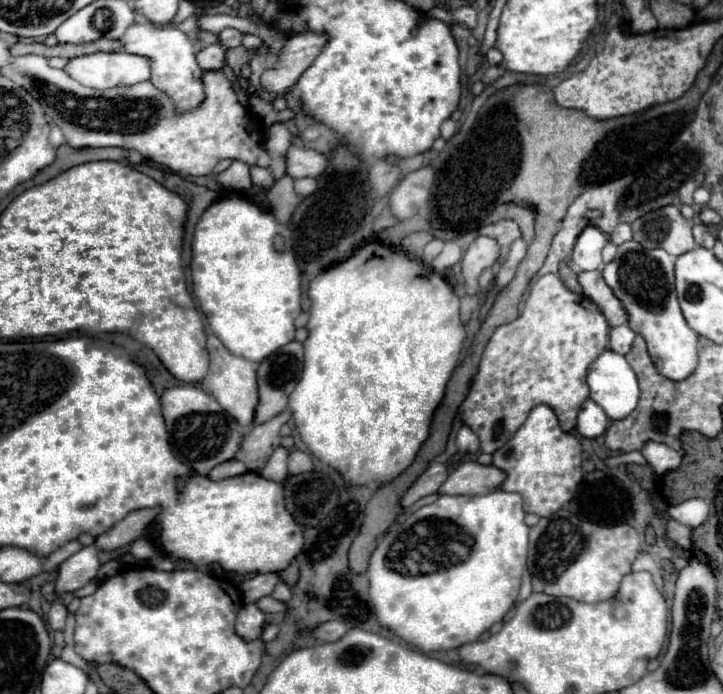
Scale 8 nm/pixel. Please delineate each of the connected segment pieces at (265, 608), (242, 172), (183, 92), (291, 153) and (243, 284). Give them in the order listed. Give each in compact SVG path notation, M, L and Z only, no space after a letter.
M261 597L255 605L259 605L259 609L263 611L263 613L275 613L275 611L285 611L285 603L281 603L281 601L275 601L273 597Z
M233 161L231 167L225 171L225 173L219 173L217 175L217 181L225 187L225 189L231 189L231 191L249 191L251 189L251 177L249 177L249 167L241 161Z
M135 23L123 35L125 53L147 57L151 63L151 83L157 89L163 89L177 105L177 109L193 109L203 101L203 69L195 61L195 47L191 39L179 31L175 25L153 25L153 23Z
M293 143L287 149L285 165L287 165L287 175L293 179L319 177L319 173L323 173L323 165L327 165L327 157L319 151Z
M237 193L225 195L211 203L201 215L199 223L195 225L191 251L193 293L207 317L211 331L227 349L231 349L231 353L261 363L279 347L295 339L293 321L301 313L301 271L295 263L289 225L279 223L269 211L257 207L247 197L241 197Z

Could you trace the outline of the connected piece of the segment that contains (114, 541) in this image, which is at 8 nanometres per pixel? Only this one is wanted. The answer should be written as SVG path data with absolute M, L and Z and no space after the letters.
M151 507L151 509L137 509L137 511L131 511L125 519L121 519L119 523L115 523L109 531L105 531L103 535L97 537L97 547L99 549L105 549L105 551L113 551L113 549L119 549L119 547L125 547L129 545L131 541L139 539L143 529L153 523L153 519L157 517L161 509L159 507Z

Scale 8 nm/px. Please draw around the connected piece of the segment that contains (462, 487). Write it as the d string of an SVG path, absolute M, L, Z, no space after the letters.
M475 461L461 463L437 489L439 495L483 495L495 491L505 479L505 473L493 465L479 465Z

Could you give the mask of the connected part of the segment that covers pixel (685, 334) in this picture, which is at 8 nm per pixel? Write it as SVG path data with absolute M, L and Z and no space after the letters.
M627 241L617 247L617 257L605 265L603 279L613 289L615 297L621 301L625 315L627 315L627 325L647 341L647 351L655 363L655 369L669 381L683 381L697 367L697 337L699 335L687 325L687 321L679 309L679 301L677 301L677 293L675 293L673 265L675 265L675 257L671 257L667 251L643 249L637 241Z

